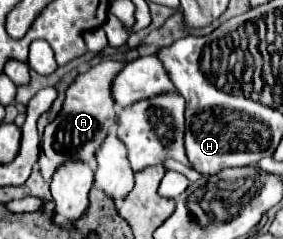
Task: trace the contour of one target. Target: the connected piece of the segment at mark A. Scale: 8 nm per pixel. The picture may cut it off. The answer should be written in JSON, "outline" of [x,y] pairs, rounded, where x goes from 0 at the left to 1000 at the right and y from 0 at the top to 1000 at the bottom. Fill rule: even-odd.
{"outline":[[[371,251],[343,276],[329,276],[314,301],[272,318],[272,335],[237,377],[230,444],[216,477],[159,536],[152,586],[145,586],[145,644],[138,644],[138,695],[159,762],[180,762],[201,695],[230,678],[300,678],[314,695],[336,686],[336,628],[364,603],[364,577],[385,561],[385,544],[413,510],[406,469],[406,418],[392,393],[392,360],[420,293],[435,293],[442,259],[399,259]]]}

